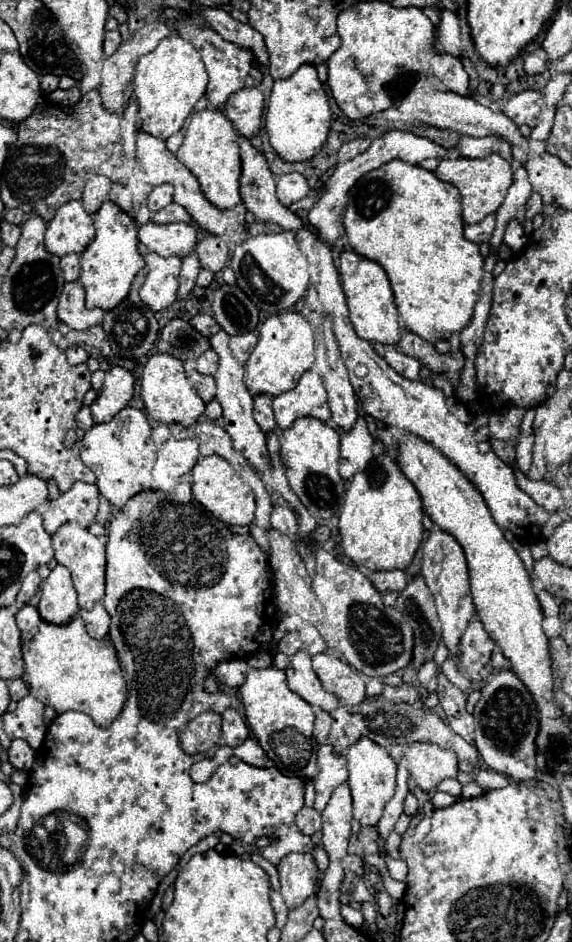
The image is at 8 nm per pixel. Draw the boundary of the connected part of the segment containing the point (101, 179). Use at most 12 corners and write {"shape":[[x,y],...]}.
{"shape":[[94,176],[84,186],[84,208],[96,214],[112,182]]}

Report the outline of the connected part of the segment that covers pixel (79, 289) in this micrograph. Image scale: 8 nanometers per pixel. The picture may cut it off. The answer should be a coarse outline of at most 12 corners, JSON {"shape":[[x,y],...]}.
{"shape":[[68,282],[58,318],[74,330],[102,324],[104,310],[86,308],[84,286]]}

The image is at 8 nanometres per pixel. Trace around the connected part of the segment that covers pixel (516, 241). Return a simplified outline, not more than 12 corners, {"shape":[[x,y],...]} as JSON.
{"shape":[[510,220],[504,244],[520,250],[526,244],[524,228],[518,220]]}

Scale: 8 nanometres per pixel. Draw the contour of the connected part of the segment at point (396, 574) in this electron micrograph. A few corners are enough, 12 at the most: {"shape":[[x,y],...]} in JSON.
{"shape":[[376,570],[368,578],[380,592],[400,592],[404,570]]}

